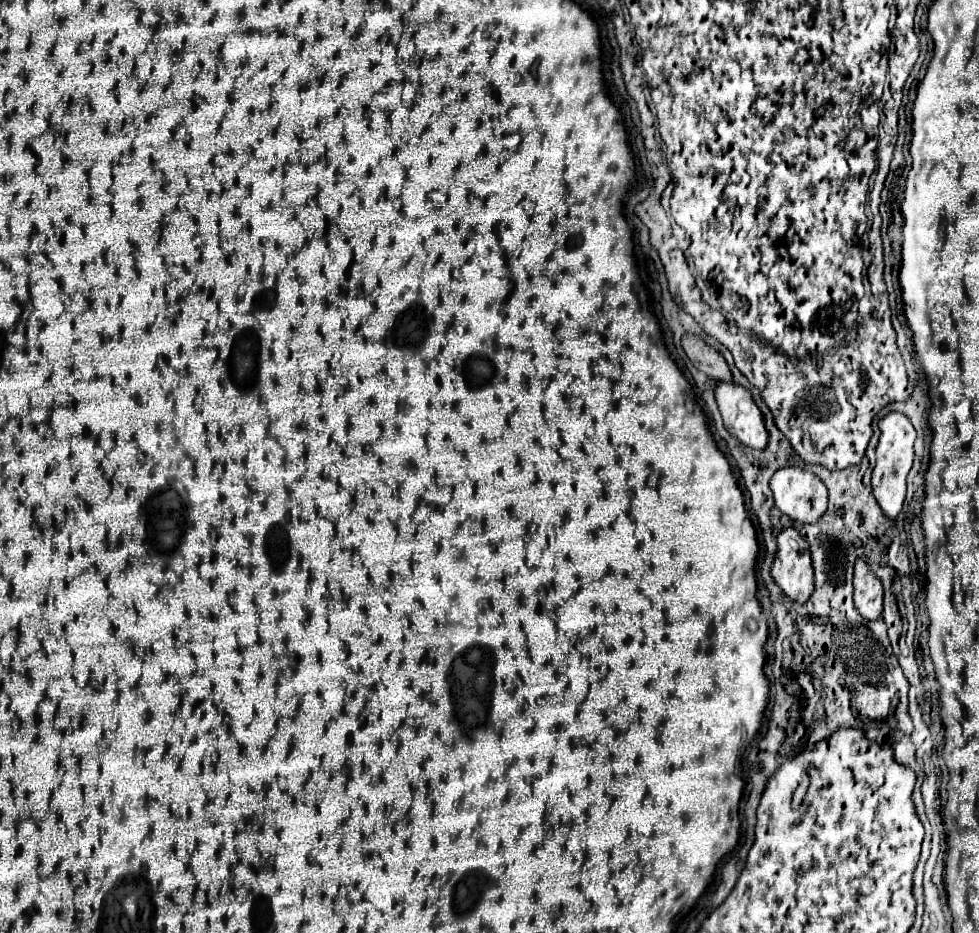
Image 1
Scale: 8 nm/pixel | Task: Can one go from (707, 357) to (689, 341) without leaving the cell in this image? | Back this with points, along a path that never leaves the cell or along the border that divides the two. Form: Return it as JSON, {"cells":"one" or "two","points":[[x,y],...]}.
{"cells":"one","points":[[696,352]]}

